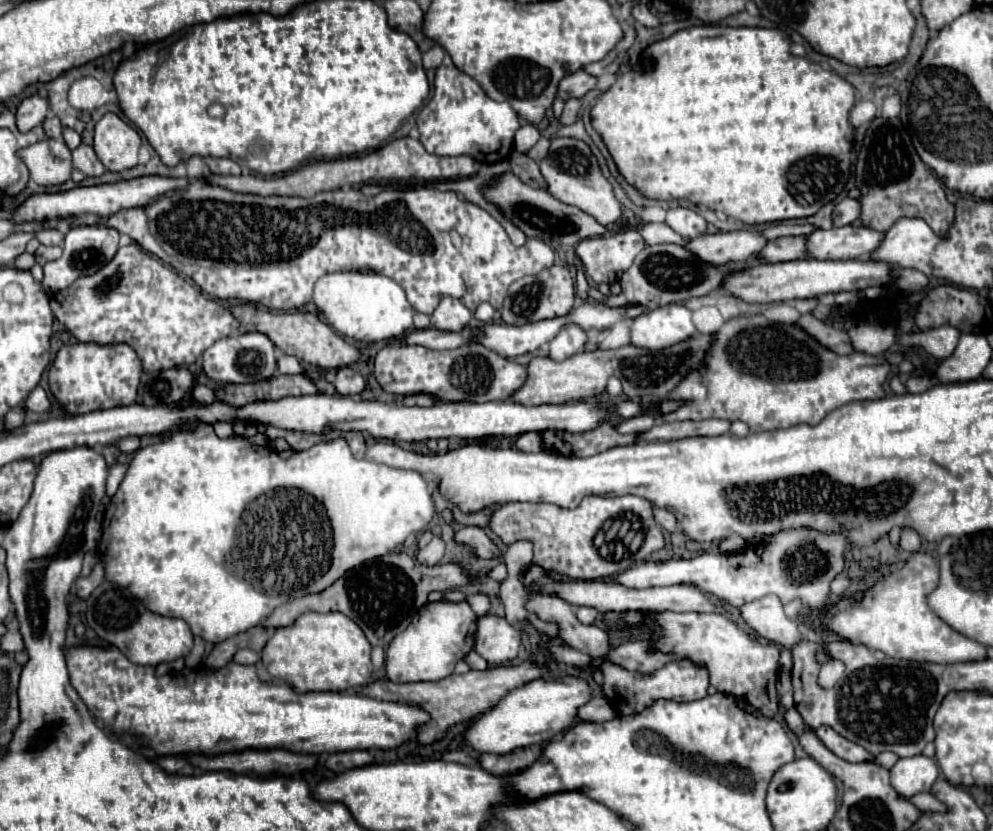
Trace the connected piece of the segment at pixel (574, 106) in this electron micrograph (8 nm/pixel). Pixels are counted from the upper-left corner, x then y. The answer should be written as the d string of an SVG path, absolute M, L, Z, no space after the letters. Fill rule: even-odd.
M576 98L568 100L566 106L564 106L564 112L562 112L562 116L560 116L560 124L564 124L564 126L566 126L566 124L572 124L572 122L576 120L578 110L580 110L580 100L576 100Z

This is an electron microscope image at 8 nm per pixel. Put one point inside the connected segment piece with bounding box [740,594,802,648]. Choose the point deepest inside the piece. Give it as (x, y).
(765, 616)

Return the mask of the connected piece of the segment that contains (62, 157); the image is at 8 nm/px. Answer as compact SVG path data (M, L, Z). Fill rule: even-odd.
M46 138L18 150L18 158L28 166L30 178L40 186L58 186L70 180L72 154L64 142Z

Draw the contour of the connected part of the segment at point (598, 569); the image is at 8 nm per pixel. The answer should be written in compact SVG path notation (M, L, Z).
M630 494L618 498L590 496L574 510L554 504L510 502L492 514L490 528L508 546L516 540L532 540L534 564L582 580L610 578L664 548L664 534L654 518L652 502Z

